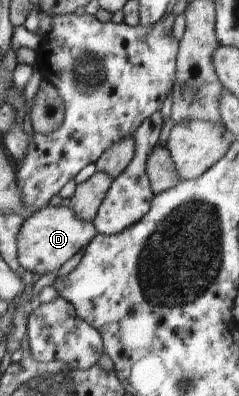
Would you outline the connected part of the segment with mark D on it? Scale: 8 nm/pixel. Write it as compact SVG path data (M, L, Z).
M47 206L34 212L24 219L24 224L18 232L18 262L24 270L35 276L42 276L48 272L58 271L79 250L88 246L97 232L93 222L86 222L69 207Z

